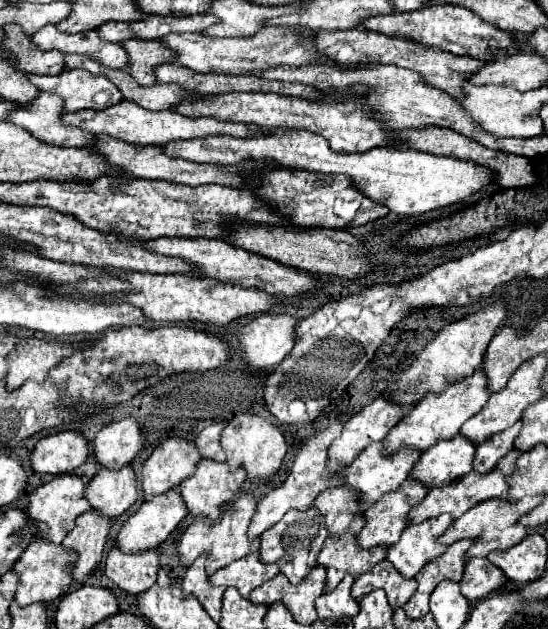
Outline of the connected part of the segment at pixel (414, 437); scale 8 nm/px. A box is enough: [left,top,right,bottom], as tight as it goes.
[385,369,491,453]

